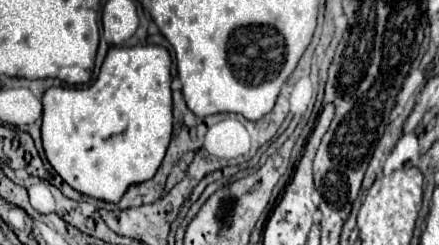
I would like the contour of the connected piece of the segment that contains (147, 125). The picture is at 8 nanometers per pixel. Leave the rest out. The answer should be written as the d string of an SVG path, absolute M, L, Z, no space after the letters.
M111 47L99 77L87 87L51 87L43 93L43 149L51 167L83 195L119 203L131 185L149 181L171 141L171 57L165 47Z

